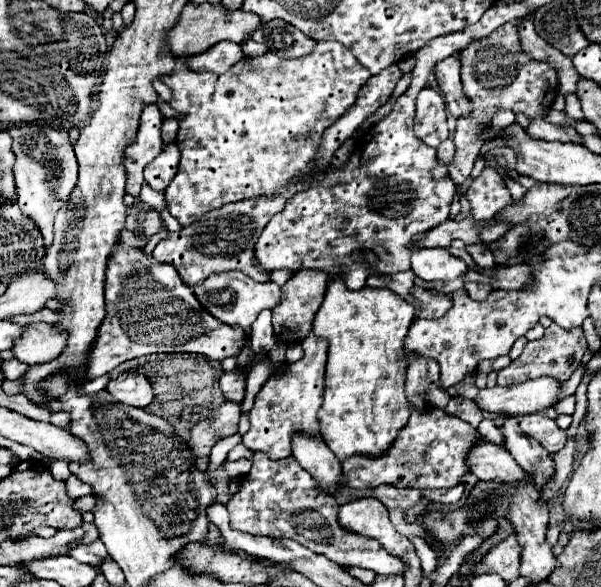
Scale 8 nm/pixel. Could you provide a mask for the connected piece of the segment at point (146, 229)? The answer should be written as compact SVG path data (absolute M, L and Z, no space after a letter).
M155 210L145 212L145 220L143 220L143 236L145 236L145 238L151 238L151 236L155 236L159 230L161 230L159 212L155 212Z

